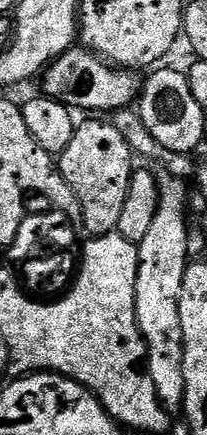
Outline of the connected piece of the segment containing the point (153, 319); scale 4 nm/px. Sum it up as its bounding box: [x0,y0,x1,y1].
[136,174,191,414]

